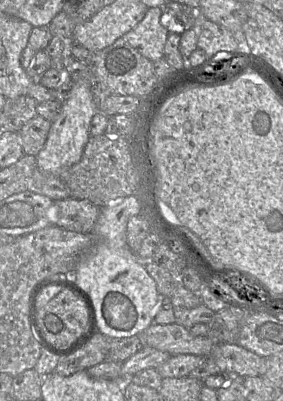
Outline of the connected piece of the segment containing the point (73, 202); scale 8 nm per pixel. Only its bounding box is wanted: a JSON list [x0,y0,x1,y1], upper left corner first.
[55,198,100,233]

